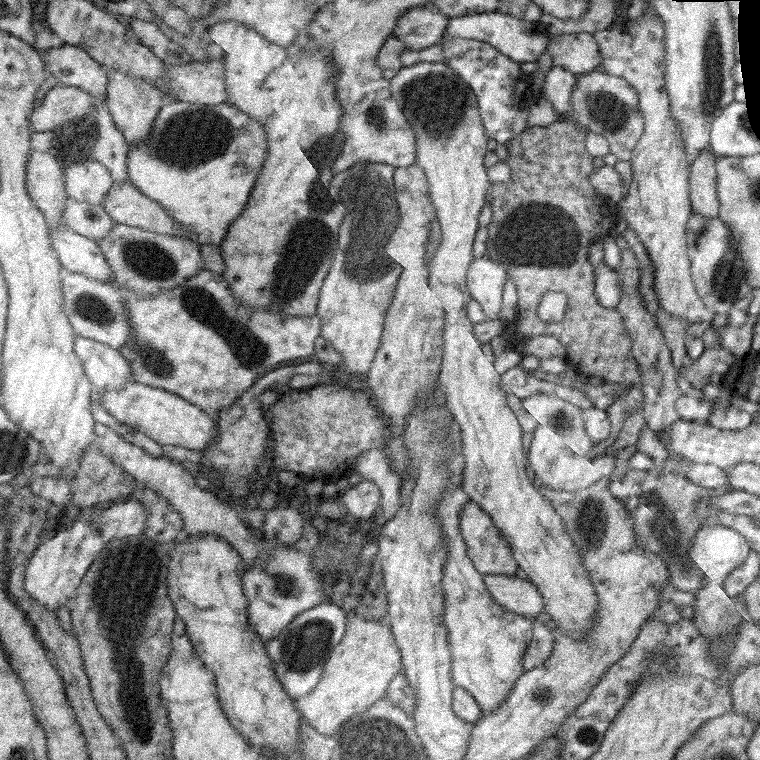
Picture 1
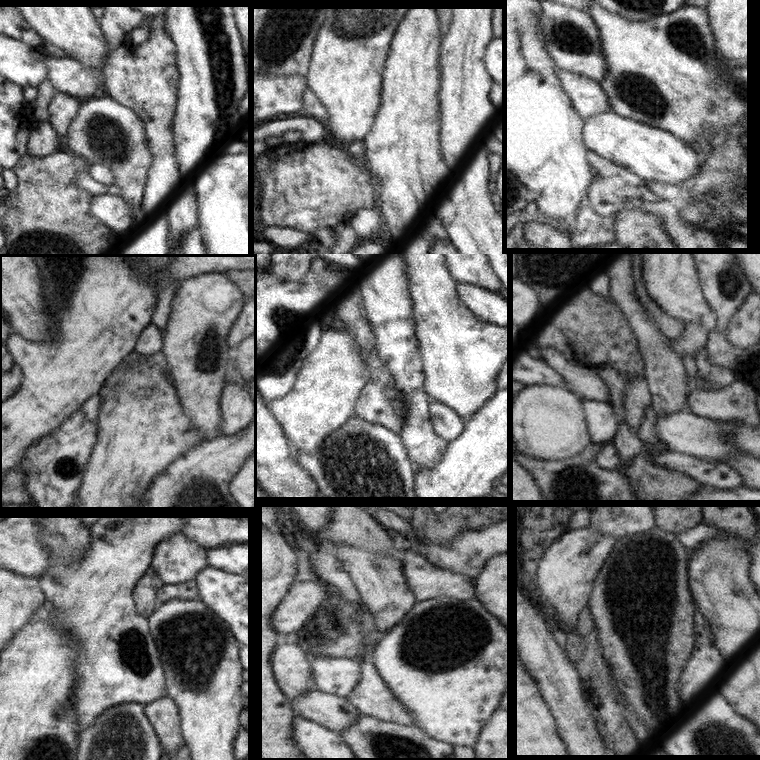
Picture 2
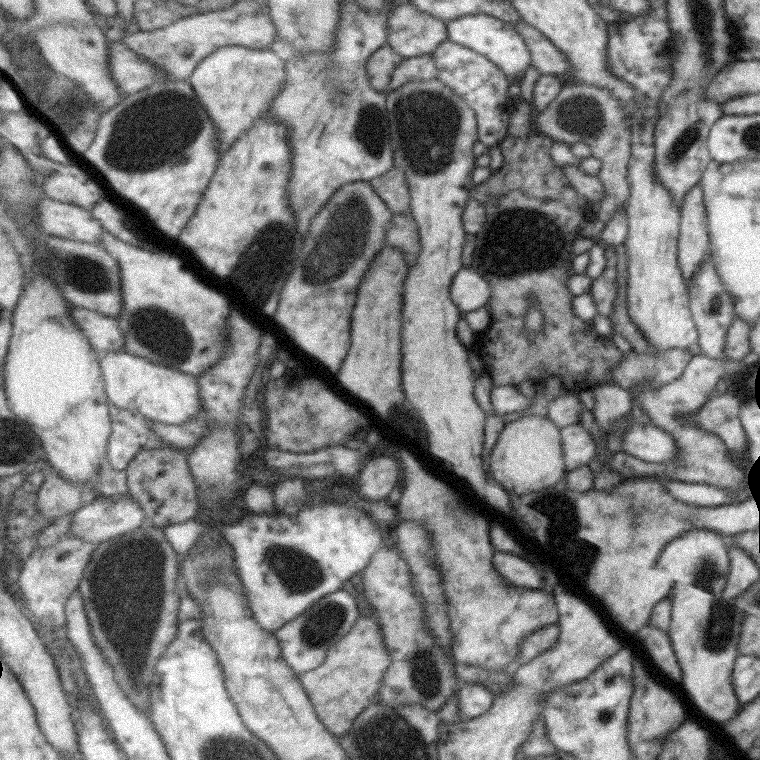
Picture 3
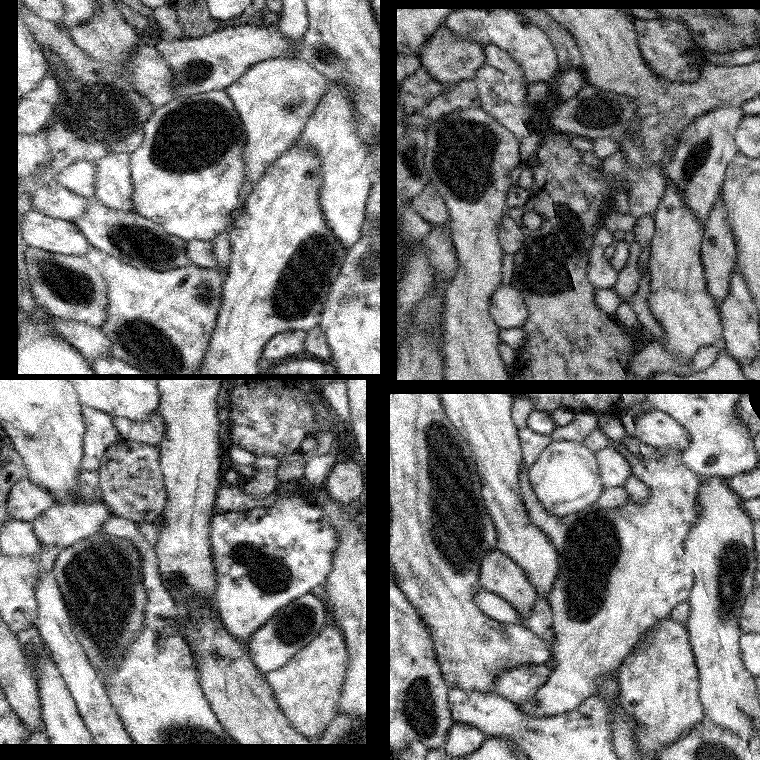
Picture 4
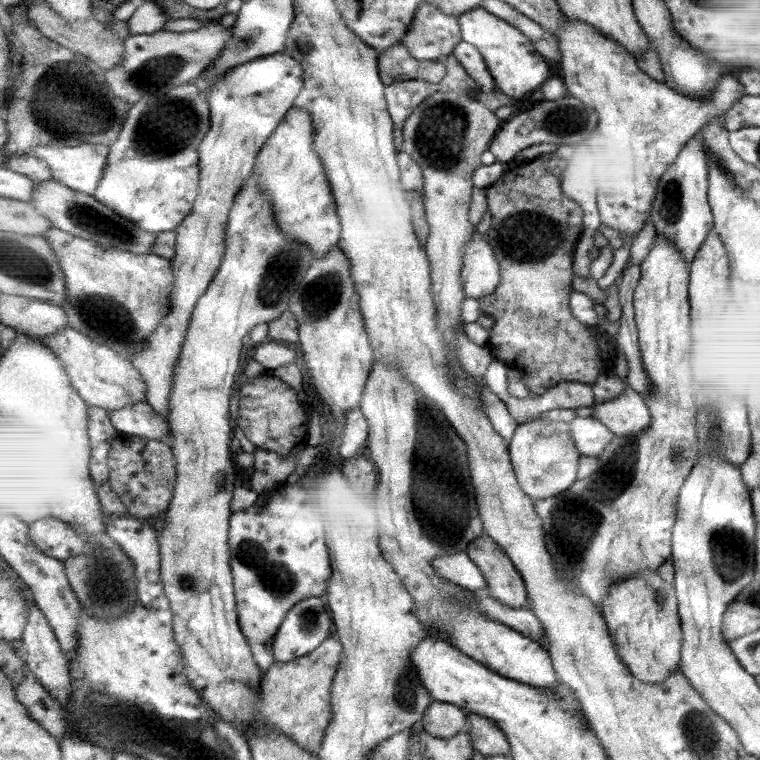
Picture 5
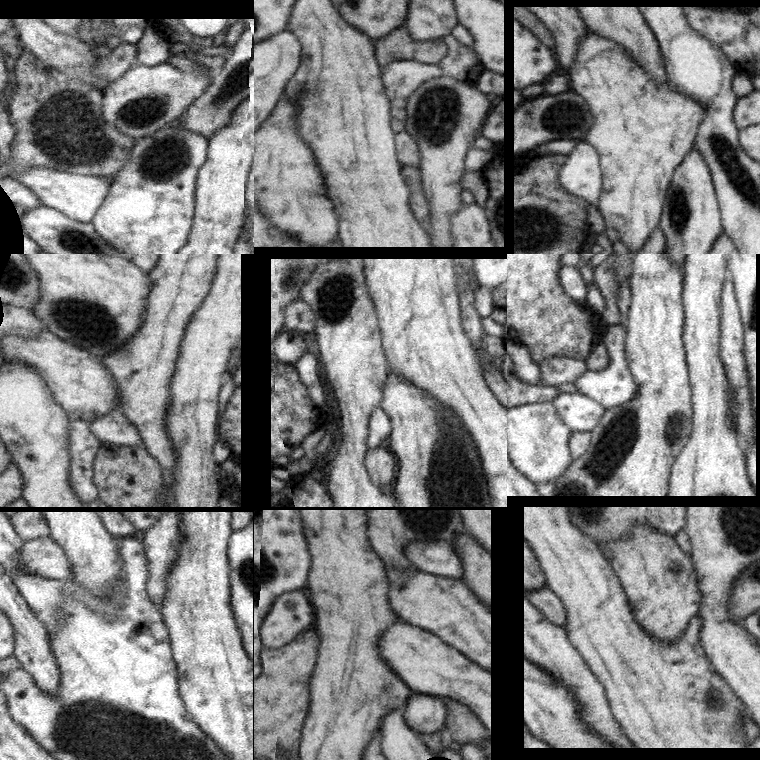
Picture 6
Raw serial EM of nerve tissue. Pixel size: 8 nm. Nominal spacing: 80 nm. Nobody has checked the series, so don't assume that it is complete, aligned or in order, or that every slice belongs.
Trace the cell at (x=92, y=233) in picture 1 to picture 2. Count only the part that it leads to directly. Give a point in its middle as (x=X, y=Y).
(x=336, y=713)

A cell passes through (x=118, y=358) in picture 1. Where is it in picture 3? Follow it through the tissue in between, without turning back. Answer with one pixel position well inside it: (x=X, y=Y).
(x=105, y=333)

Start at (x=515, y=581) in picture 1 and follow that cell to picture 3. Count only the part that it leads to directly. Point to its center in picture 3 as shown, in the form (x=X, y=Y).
(x=519, y=571)

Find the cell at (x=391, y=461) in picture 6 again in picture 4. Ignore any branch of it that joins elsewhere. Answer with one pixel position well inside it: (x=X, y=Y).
(x=348, y=481)

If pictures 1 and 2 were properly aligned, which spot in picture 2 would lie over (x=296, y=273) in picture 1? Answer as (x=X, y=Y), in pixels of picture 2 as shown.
(x=288, y=26)

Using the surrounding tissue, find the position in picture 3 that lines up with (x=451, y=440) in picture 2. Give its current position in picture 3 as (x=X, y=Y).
(x=481, y=712)

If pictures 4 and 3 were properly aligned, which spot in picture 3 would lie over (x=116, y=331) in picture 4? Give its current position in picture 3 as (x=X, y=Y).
(x=119, y=313)

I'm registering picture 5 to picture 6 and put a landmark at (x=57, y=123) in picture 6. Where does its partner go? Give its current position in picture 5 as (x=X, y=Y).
(x=57, y=93)

